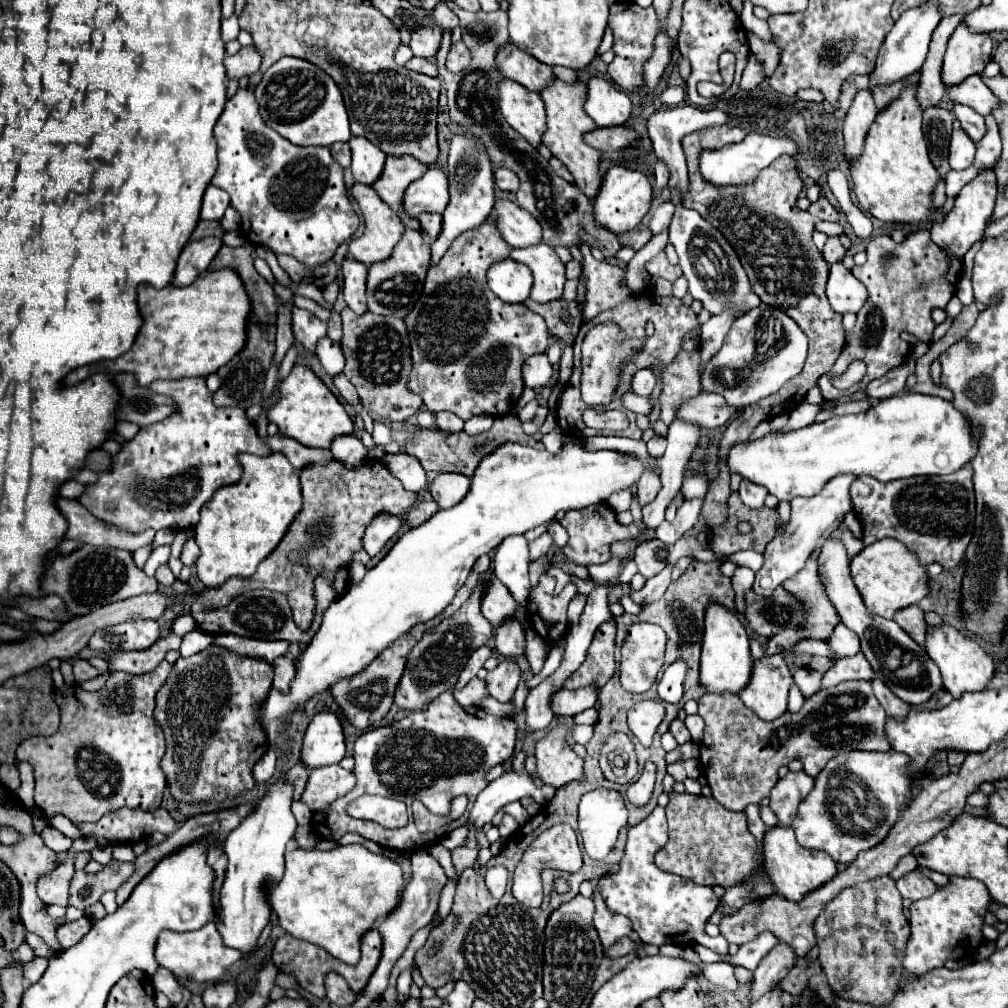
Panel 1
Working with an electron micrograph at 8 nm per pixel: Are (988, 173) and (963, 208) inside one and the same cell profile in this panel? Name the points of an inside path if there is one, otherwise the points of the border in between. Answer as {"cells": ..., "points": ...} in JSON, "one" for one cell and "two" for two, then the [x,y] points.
{"cells":"one","points":[[976,184]]}

